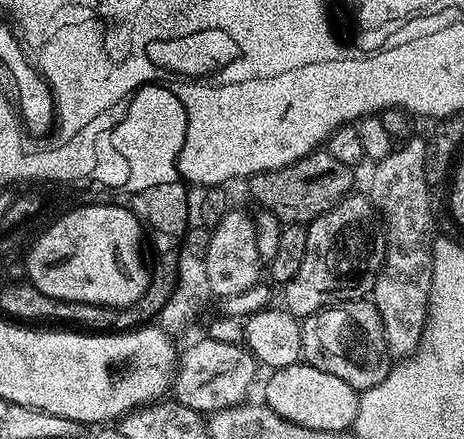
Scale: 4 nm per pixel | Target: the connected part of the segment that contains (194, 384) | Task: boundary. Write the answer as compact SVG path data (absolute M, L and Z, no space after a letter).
M207 336L190 345L178 360L177 401L201 414L237 407L243 403L255 378L258 362L243 345L217 342Z

